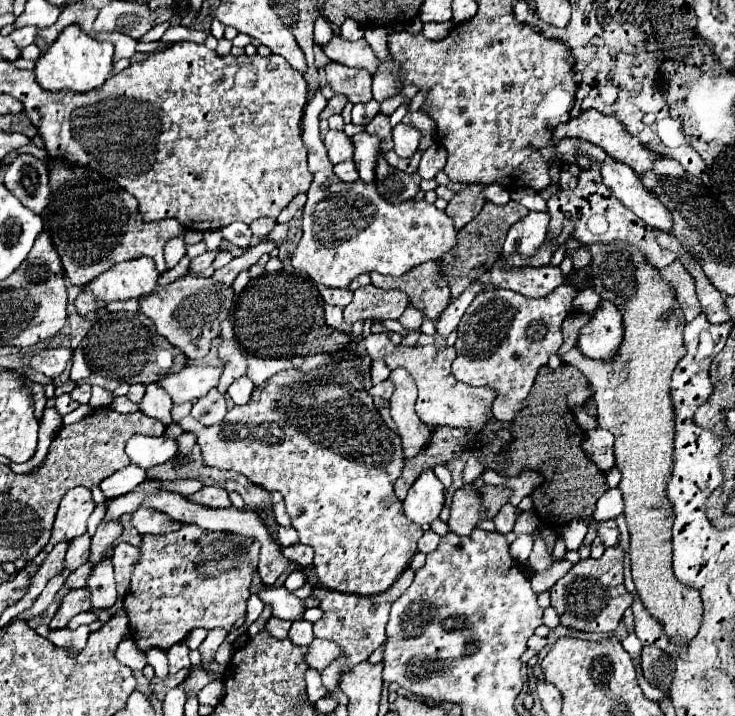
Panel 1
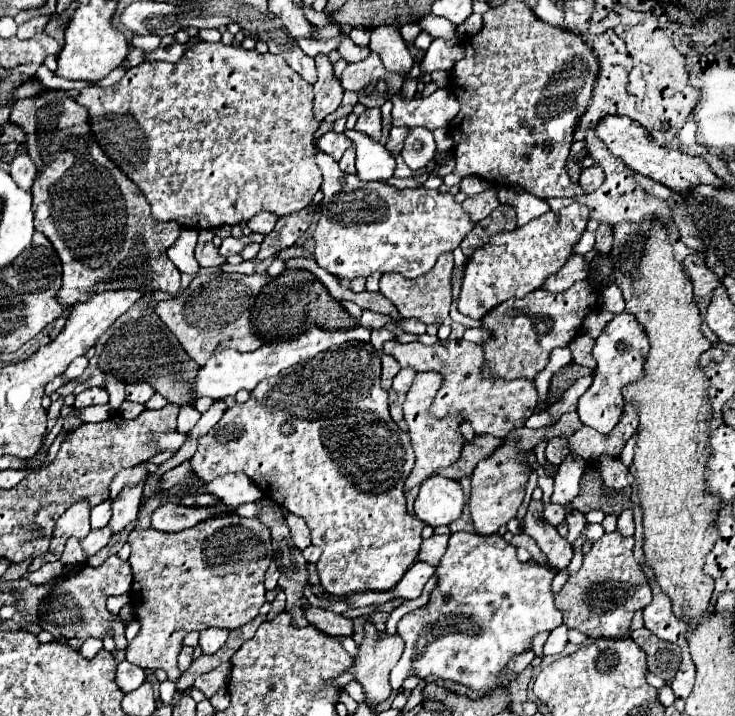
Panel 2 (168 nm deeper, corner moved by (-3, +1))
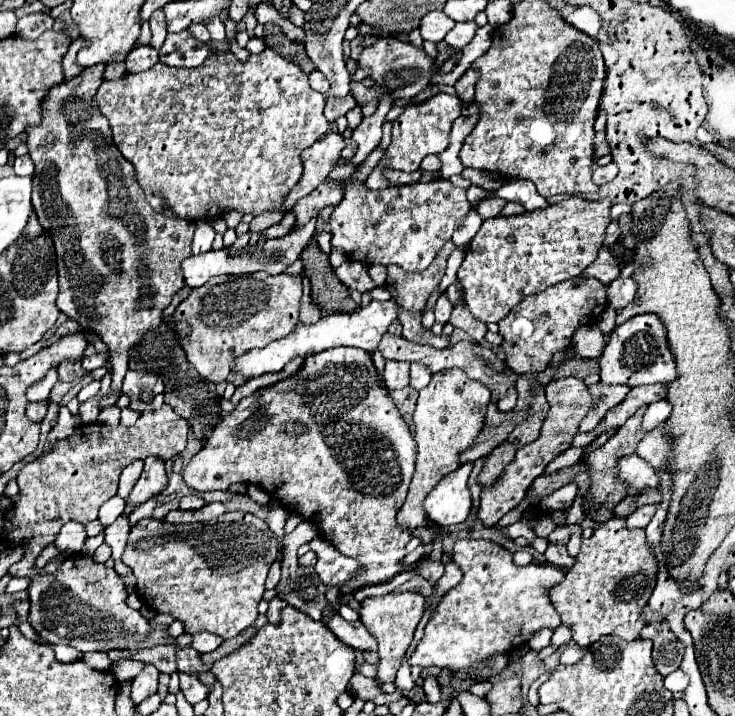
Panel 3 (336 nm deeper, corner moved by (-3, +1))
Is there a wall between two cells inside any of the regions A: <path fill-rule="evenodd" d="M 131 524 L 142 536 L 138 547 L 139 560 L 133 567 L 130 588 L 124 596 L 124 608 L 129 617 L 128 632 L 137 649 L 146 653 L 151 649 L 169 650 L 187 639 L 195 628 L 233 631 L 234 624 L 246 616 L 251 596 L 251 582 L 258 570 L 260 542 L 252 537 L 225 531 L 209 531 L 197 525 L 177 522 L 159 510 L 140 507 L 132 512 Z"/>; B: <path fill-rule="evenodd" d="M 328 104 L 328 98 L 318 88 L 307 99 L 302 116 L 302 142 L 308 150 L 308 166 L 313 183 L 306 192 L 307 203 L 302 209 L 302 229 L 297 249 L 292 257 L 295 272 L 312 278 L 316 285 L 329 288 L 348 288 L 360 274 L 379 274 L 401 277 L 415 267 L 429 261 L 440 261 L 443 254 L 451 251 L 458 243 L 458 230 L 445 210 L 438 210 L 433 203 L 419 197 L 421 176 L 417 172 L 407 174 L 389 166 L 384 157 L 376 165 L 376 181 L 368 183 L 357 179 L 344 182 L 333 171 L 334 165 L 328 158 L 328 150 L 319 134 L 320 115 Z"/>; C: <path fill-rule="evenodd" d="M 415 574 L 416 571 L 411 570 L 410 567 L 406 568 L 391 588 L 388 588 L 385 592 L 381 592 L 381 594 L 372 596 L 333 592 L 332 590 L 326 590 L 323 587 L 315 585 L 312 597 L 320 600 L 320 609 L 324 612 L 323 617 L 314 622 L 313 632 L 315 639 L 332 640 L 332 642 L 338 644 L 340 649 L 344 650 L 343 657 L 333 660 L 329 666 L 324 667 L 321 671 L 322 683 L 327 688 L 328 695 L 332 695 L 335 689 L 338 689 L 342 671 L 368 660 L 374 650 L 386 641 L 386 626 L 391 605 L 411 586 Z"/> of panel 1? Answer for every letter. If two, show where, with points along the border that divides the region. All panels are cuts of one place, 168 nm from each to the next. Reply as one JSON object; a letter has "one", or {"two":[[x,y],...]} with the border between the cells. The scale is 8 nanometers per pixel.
{"A":{"two":[[184,525],[169,533],[146,533],[142,537]]},"B":{"two":[[374,183],[376,189],[392,203],[419,197]]},"C":"one"}

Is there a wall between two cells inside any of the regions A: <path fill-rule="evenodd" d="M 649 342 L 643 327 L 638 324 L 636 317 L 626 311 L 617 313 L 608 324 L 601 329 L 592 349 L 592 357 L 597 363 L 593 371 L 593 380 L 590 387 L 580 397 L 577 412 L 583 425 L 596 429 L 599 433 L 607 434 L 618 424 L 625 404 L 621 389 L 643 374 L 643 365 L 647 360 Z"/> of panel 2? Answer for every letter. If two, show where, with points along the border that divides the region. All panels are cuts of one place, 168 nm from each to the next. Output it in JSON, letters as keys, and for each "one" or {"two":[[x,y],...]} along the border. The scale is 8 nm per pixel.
{"A":"one"}

